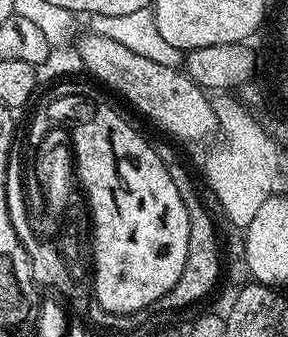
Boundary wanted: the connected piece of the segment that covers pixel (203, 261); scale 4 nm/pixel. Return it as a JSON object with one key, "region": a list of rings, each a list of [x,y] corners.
{"region":[[[159,145],[156,148],[158,158],[162,158],[169,168],[172,168],[172,176],[176,179],[176,184],[180,185],[180,192],[183,192],[184,200],[187,200],[189,211],[192,216],[190,224],[190,246],[186,246],[186,266],[182,266],[182,278],[170,286],[170,290],[161,300],[159,307],[164,308],[184,308],[187,304],[192,304],[195,300],[200,300],[216,284],[216,279],[220,276],[220,244],[216,241],[216,228],[212,225],[212,220],[208,217],[209,209],[196,204],[193,199],[193,190],[197,185],[194,180],[188,177],[188,172],[184,169],[184,164],[176,158],[176,152],[170,145]]]}

